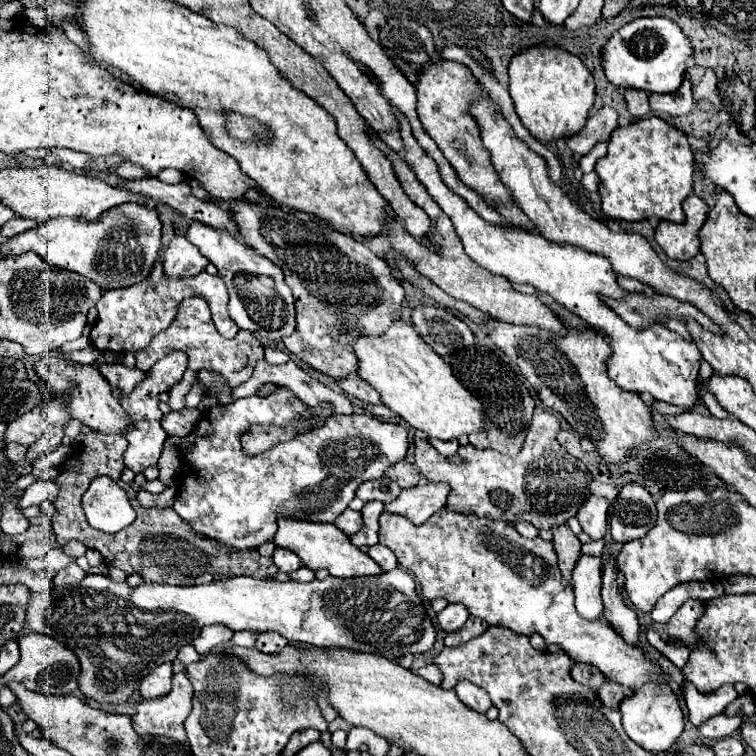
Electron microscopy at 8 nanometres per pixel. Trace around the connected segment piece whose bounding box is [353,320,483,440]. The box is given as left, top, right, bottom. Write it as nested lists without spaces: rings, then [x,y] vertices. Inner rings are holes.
[[[395,320],[395,324],[379,336],[357,336],[353,352],[359,360],[357,376],[371,384],[379,392],[381,404],[409,426],[441,440],[483,430],[481,402],[453,376],[451,366],[423,342],[411,324]]]

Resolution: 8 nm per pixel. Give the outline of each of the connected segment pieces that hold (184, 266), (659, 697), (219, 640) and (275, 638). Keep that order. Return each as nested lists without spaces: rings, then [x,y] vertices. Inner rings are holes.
[[[183,236],[169,244],[163,258],[165,258],[163,270],[165,270],[167,278],[197,276],[209,264],[209,260]]]
[[[647,682],[647,684],[639,686],[631,696],[621,700],[619,710],[623,714],[623,728],[625,728],[627,736],[633,742],[637,742],[641,748],[645,748],[653,754],[669,750],[675,744],[675,740],[679,738],[679,734],[683,732],[685,716],[679,706],[679,700],[673,694],[673,690],[669,688],[669,684]]]
[[[217,624],[217,626],[207,626],[201,630],[201,634],[193,640],[193,646],[195,650],[203,656],[207,654],[211,648],[217,648],[221,644],[227,644],[231,640],[231,634],[233,630],[223,626],[223,624]]]
[[[263,632],[263,634],[257,634],[257,640],[255,640],[255,648],[265,652],[265,654],[277,654],[281,652],[283,648],[287,646],[287,640],[275,632]]]

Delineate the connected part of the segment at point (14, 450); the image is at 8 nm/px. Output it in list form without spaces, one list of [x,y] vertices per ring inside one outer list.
[[[11,443],[6,446],[6,454],[8,458],[15,463],[11,474],[21,474],[21,472],[31,472],[32,466],[26,460],[28,447],[25,445]]]

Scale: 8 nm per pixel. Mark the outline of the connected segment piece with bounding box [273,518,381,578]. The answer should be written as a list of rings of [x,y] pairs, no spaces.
[[[279,518],[277,520],[279,530],[273,538],[277,548],[287,548],[295,554],[299,554],[303,566],[311,570],[325,568],[329,570],[331,576],[337,578],[353,578],[353,576],[371,576],[379,574],[381,568],[365,554],[361,552],[351,540],[333,524],[323,524],[323,522],[309,522],[309,520],[295,520],[295,518]]]

